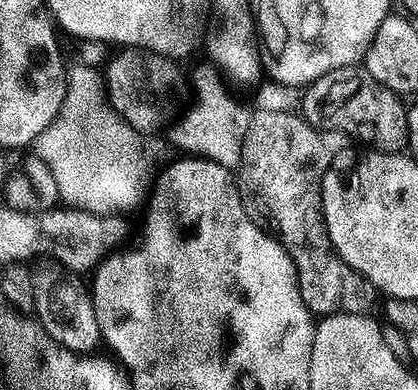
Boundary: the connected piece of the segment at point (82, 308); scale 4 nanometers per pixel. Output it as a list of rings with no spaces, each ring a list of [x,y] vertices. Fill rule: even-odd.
[[[57,263],[41,265],[34,268],[31,273],[31,285],[37,288],[37,313],[36,320],[41,326],[63,347],[67,347],[73,353],[89,355],[98,344],[102,344],[103,338],[99,319],[95,319],[95,307],[93,306],[93,295],[88,284],[85,285],[80,276],[70,275],[63,271],[62,266]]]

